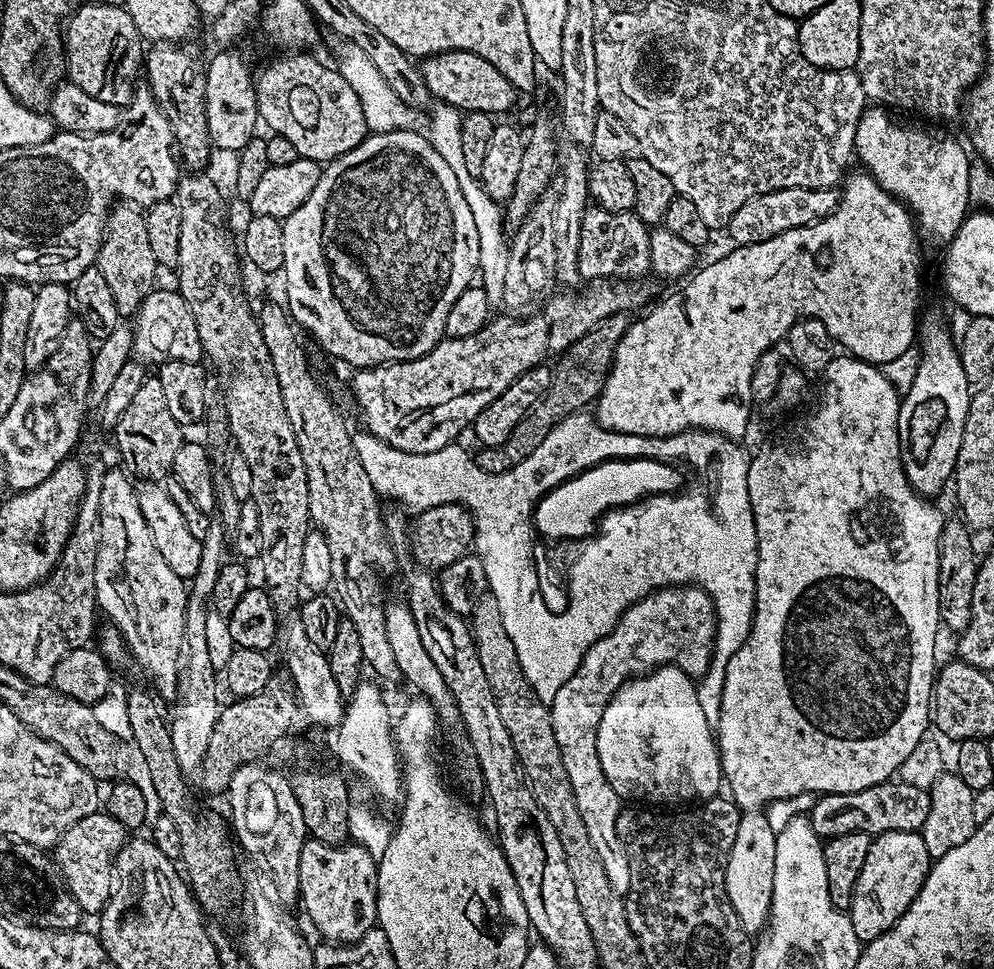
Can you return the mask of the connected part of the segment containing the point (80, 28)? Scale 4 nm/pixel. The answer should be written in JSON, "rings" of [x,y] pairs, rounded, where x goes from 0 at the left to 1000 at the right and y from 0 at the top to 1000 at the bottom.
{"rings":[[[81,3],[72,13],[66,25],[66,78],[78,93],[87,93],[91,101],[99,101],[99,105],[111,105],[118,109],[127,109],[133,104],[139,90],[137,77],[142,77],[143,67],[147,62],[147,42],[139,35],[139,27],[135,27],[135,19],[131,19],[124,6],[117,4]]]}

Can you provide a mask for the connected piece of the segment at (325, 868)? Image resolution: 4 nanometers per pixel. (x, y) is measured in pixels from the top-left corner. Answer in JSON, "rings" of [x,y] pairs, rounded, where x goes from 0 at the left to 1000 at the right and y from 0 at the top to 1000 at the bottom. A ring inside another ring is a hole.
{"rings":[[[313,865],[307,866],[302,891],[302,927],[314,954],[327,971],[335,974],[359,974],[364,964],[379,957],[378,893],[380,889],[364,872],[351,869],[328,873]]]}

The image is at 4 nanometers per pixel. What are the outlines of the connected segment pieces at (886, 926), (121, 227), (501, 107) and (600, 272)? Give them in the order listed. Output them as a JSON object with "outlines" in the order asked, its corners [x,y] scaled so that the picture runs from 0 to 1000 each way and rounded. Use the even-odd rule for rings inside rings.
{"outlines":[[[[889,859],[880,864],[859,914],[855,938],[859,964],[863,964],[867,972],[876,972],[895,960],[895,956],[911,943],[915,933],[924,929],[924,918],[934,911],[935,895],[936,884],[926,859]]],[[[121,208],[110,218],[96,273],[111,295],[112,305],[120,323],[125,326],[129,323],[130,325],[138,323],[144,310],[159,293],[157,291],[159,273],[155,266],[155,258],[151,258],[151,241],[147,241],[145,219],[140,214]]],[[[469,52],[441,54],[437,58],[426,59],[422,67],[423,77],[427,79],[432,100],[444,107],[456,107],[458,111],[468,116],[511,116],[519,107],[521,92],[489,60]]],[[[603,213],[589,215],[581,272],[588,287],[636,287],[639,281],[651,282],[656,276],[653,232],[647,231],[639,218],[615,219]]]]}

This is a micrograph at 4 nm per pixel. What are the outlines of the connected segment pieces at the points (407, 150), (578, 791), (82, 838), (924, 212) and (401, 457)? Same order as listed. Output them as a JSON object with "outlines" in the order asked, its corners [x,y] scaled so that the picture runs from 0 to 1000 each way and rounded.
{"outlines":[[[[380,136],[371,138],[366,141],[365,147],[360,151],[356,151],[356,155],[352,155],[348,159],[344,159],[338,165],[333,166],[323,176],[320,192],[316,192],[316,200],[312,200],[312,204],[308,204],[308,208],[304,208],[304,213],[300,213],[300,217],[296,217],[296,221],[292,221],[290,226],[286,228],[286,240],[288,241],[288,270],[284,278],[284,286],[286,285],[286,293],[290,296],[291,315],[299,314],[302,318],[307,318],[312,325],[318,329],[318,335],[315,336],[314,343],[317,354],[326,360],[331,368],[339,367],[342,372],[347,372],[350,376],[355,376],[355,381],[365,382],[367,380],[379,380],[382,376],[397,376],[400,372],[415,372],[422,367],[428,367],[430,363],[442,355],[447,347],[447,337],[449,336],[449,324],[453,324],[453,316],[457,316],[457,312],[461,312],[461,303],[465,303],[465,299],[469,299],[476,292],[476,287],[480,284],[482,275],[482,248],[481,236],[477,233],[476,222],[465,200],[465,192],[461,192],[461,184],[457,184],[457,175],[453,175],[453,171],[449,171],[449,166],[445,164],[445,159],[441,159],[441,155],[437,155],[437,151],[432,147],[430,140],[423,136]]],[[[699,605],[661,607],[630,628],[618,650],[594,667],[581,691],[573,696],[565,712],[561,712],[555,721],[553,734],[557,762],[561,762],[565,791],[569,791],[569,803],[572,804],[573,815],[577,817],[581,840],[590,850],[598,877],[602,877],[602,885],[606,885],[606,895],[610,898],[610,906],[614,906],[614,914],[618,914],[622,922],[630,923],[634,918],[634,890],[627,875],[621,873],[614,862],[614,852],[622,848],[626,824],[618,811],[614,811],[610,799],[606,799],[600,769],[602,745],[606,745],[606,737],[618,716],[637,698],[665,687],[685,689],[697,700],[709,697],[716,682],[718,666],[720,631],[713,615]]],[[[98,836],[95,840],[82,844],[74,852],[70,852],[70,857],[66,857],[56,870],[54,876],[56,896],[70,923],[74,923],[81,942],[99,943],[107,935],[113,909],[113,891],[116,890],[126,866],[127,856],[123,848],[111,844],[104,836]]],[[[870,110],[869,118],[861,131],[860,164],[862,166],[865,164],[869,168],[866,169],[868,176],[876,182],[878,188],[888,198],[905,207],[918,220],[921,234],[929,247],[931,244],[938,252],[953,253],[976,219],[975,158],[972,153],[970,158],[969,151],[958,140],[949,140],[946,136],[933,136],[930,132],[912,132],[909,128],[900,128],[893,119],[895,116],[892,110]]],[[[368,444],[361,445],[354,446],[360,477],[364,477],[364,485],[368,485],[376,506],[387,517],[399,516],[400,519],[407,520],[402,521],[407,525],[414,524],[415,529],[428,528],[446,520],[463,520],[478,530],[479,520],[475,520],[477,506],[471,504],[471,493],[477,493],[483,482],[479,480],[473,466],[471,471],[469,463],[462,462],[462,457],[453,457],[445,464],[419,469],[400,464],[378,450],[373,450]]]]}

